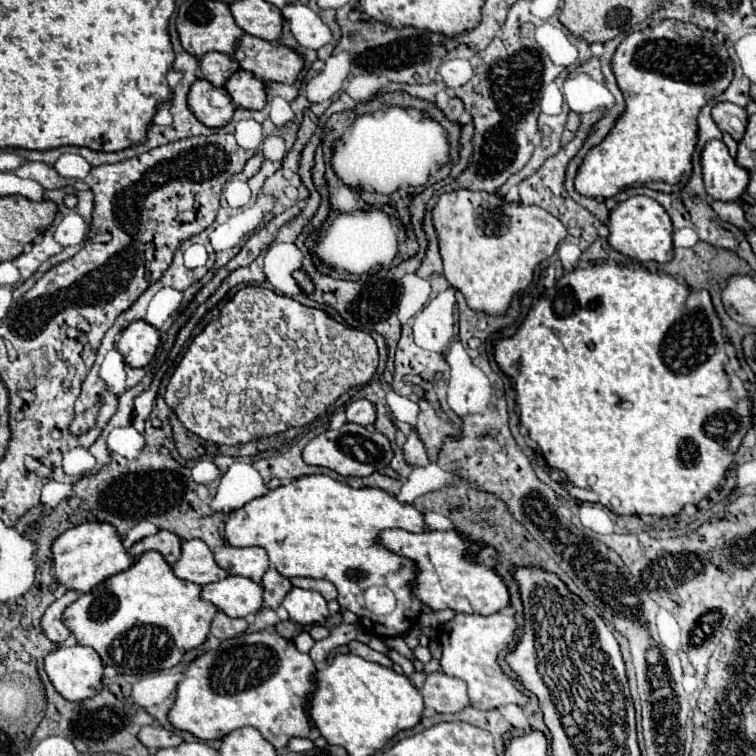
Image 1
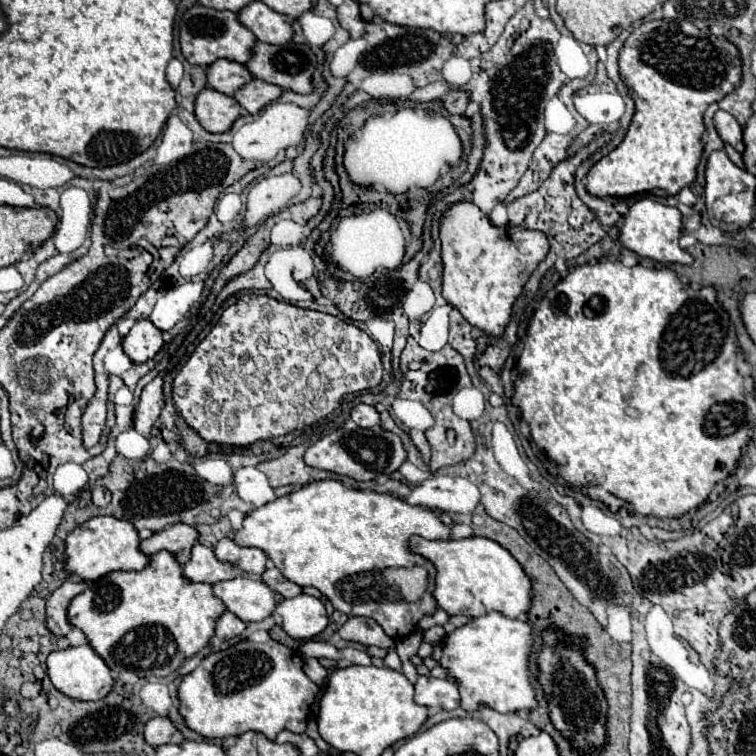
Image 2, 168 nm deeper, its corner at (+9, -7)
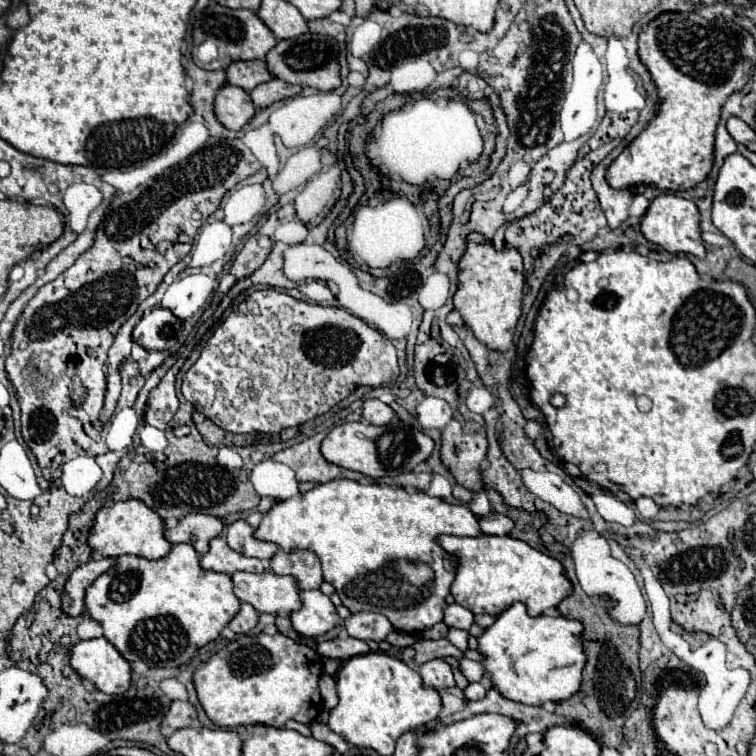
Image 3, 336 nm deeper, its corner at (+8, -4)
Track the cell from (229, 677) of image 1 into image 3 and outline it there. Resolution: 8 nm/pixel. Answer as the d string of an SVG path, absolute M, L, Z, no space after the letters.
M277 632L275 636L241 636L229 642L195 672L193 680L203 710L217 726L267 724L283 728L287 720L311 724L319 716L321 674L321 658L315 648Z

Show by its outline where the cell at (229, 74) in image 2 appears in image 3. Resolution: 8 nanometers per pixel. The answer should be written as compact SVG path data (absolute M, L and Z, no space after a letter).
M251 60L251 62L233 62L227 68L227 82L233 86L239 86L247 92L251 92L255 86L269 82L273 74L269 74L267 64L263 60Z

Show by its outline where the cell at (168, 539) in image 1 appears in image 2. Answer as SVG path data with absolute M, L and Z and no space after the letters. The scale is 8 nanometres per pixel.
M176 523L176 525L170 525L166 529L154 533L150 539L144 539L140 543L140 549L146 555L154 555L154 553L166 549L166 551L174 553L174 557L180 565L184 565L190 559L190 549L196 543L196 539L198 539L198 531L194 527Z

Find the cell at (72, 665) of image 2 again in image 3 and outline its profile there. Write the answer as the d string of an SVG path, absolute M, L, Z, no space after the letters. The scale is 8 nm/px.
M93 638L93 640L81 640L75 646L71 646L71 666L77 670L77 674L83 680L89 680L97 686L97 690L107 694L123 694L131 686L131 662L127 662L107 638Z

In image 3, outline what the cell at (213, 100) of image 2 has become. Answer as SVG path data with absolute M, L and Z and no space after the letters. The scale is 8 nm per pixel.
M225 84L215 96L215 114L225 128L241 130L257 114L257 108L253 106L249 92Z

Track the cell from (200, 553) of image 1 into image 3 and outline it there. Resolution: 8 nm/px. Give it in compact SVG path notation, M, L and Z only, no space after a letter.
M217 536L211 540L211 548L207 554L201 556L201 566L205 570L215 570L215 572L225 572L225 574L233 574L237 570L245 570L245 572L263 572L263 560L259 558L249 558L243 556L235 550L231 550L227 546L227 540Z

